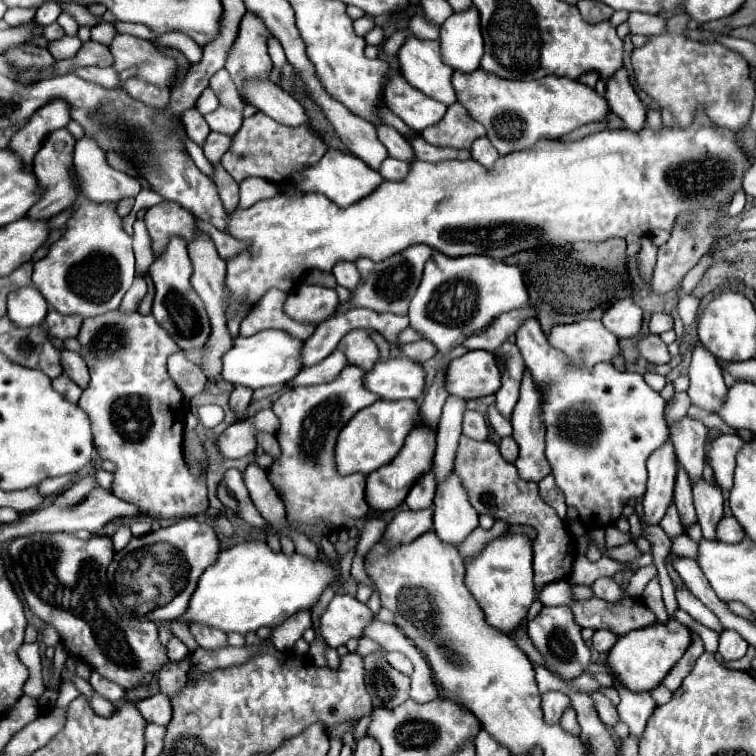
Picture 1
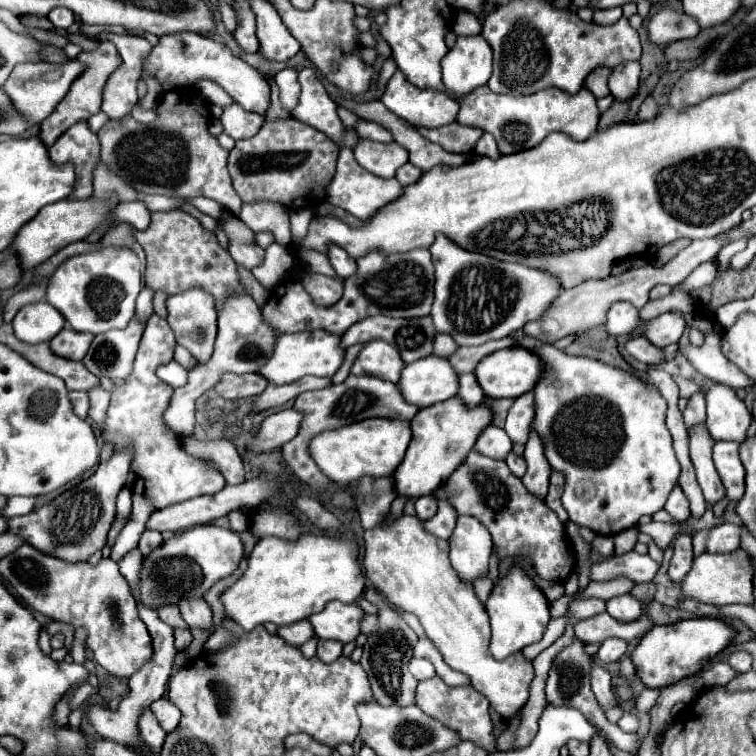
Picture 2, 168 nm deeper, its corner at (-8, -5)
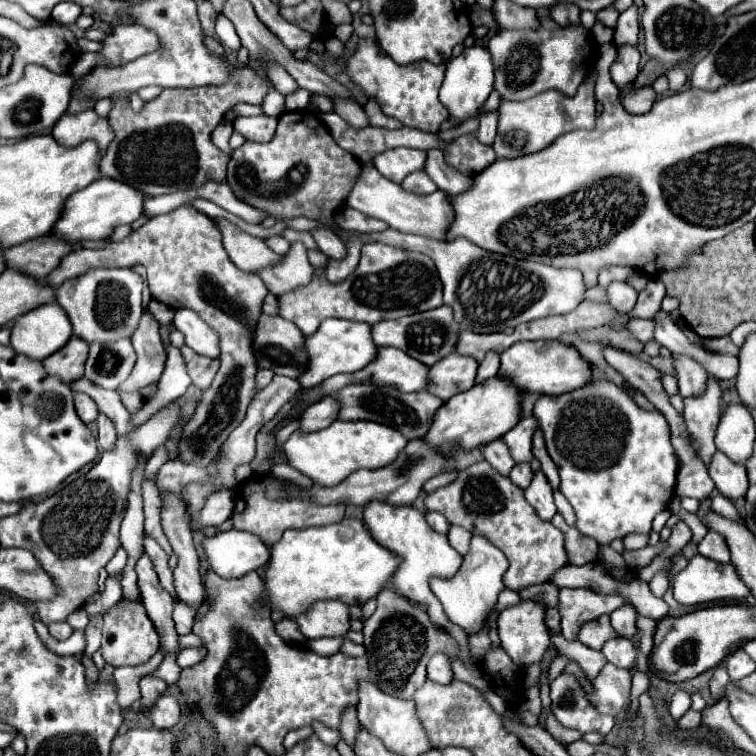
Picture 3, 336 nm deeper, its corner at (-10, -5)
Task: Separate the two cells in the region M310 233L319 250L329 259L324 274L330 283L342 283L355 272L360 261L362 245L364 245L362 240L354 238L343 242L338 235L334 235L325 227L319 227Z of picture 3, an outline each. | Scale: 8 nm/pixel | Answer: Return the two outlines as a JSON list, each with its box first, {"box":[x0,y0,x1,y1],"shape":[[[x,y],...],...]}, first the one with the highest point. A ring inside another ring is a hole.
[{"box":[310,227,347,261],"shape":[[[319,227],[310,232],[317,243],[317,247],[321,250],[328,259],[341,261],[347,255],[347,247],[343,240],[339,239],[338,235],[334,235],[332,231],[325,227]]]},{"box":[324,238,363,283],"shape":[[[359,238],[350,239],[345,242],[347,247],[347,255],[345,259],[336,261],[334,259],[329,260],[327,268],[324,269],[325,278],[330,283],[342,283],[355,272],[355,268],[358,267],[360,261],[361,249],[363,242]]]}]

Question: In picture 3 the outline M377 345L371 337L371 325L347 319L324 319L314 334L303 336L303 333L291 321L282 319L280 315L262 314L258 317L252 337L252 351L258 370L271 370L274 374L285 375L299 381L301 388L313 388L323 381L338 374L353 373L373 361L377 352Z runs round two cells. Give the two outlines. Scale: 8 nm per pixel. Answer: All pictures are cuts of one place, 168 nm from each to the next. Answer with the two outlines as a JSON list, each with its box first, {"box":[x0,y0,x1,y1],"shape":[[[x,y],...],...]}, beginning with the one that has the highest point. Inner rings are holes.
[{"box":[252,314,307,379],"shape":[[[262,314],[258,317],[252,337],[252,351],[258,370],[271,370],[274,374],[285,375],[293,379],[299,378],[307,366],[307,355],[304,351],[305,336],[291,321],[282,319],[280,315]]]},{"box":[296,319,377,389],"shape":[[[324,319],[314,334],[305,336],[304,351],[307,355],[307,366],[296,381],[299,381],[302,389],[313,388],[321,385],[329,377],[359,371],[373,361],[377,349],[371,337],[371,325],[347,319]]]}]

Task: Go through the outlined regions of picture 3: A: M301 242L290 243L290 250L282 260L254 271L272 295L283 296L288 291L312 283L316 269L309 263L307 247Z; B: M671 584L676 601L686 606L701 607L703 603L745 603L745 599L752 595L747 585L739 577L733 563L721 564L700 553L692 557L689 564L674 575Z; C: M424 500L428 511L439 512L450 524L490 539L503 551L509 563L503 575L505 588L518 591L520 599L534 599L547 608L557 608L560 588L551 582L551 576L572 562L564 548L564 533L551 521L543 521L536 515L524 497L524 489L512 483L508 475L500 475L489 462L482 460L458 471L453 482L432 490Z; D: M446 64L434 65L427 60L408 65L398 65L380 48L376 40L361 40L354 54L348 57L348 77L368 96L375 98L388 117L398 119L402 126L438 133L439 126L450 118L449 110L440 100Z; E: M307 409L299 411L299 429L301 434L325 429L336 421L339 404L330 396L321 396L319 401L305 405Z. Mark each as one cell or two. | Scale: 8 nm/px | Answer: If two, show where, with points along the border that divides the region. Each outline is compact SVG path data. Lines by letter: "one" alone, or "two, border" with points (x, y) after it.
A: one
B: one
C: two, border (550, 580), (525, 586), (519, 592)
D: one
E: one

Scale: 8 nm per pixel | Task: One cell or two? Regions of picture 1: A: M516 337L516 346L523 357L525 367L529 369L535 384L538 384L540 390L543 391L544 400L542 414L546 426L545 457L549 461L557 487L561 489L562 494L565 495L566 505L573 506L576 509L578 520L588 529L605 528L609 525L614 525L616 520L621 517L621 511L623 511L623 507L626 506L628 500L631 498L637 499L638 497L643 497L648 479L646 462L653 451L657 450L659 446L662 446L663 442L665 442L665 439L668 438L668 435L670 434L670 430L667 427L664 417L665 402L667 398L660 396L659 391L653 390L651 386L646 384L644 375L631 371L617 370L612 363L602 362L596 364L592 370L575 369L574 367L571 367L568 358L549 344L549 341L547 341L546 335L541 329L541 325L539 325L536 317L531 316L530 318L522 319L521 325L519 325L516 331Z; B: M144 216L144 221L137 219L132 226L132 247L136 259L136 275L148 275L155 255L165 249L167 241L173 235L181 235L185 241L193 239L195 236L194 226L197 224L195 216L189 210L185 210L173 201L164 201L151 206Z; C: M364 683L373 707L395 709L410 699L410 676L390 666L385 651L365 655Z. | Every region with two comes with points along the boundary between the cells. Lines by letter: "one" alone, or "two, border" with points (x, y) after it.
A: one
B: two, border (144, 221), (143, 223), (147, 228), (154, 255)
C: one

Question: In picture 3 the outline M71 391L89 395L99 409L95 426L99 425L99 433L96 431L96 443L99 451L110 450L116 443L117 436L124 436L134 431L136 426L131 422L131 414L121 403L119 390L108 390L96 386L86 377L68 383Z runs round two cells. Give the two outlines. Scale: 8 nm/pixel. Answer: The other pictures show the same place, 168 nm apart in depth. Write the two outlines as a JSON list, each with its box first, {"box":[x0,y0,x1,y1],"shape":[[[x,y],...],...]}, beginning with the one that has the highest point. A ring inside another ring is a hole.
[{"box":[68,377,136,436],"shape":[[[86,377],[68,383],[68,386],[71,391],[89,395],[95,401],[99,412],[107,415],[113,424],[115,424],[118,436],[128,435],[136,428],[131,422],[131,414],[124,407],[124,404],[121,403],[121,398],[118,394],[119,390],[108,390],[96,386],[96,383],[92,383]]]},{"box":[94,413,118,451],"shape":[[[99,413],[94,425],[99,425],[99,433],[96,431],[96,443],[98,443],[99,451],[110,450],[111,447],[114,447],[118,435],[111,419],[104,413]]]}]

